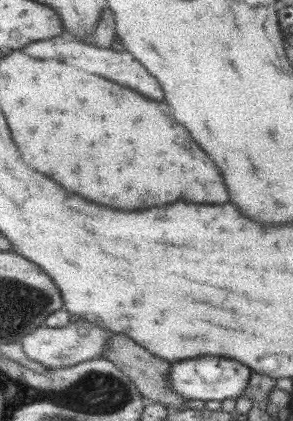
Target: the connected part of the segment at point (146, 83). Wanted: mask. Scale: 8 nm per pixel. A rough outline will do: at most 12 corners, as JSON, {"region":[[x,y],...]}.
{"region":[[61,36],[31,42],[25,54],[55,58],[164,100],[160,84],[127,51]]}

